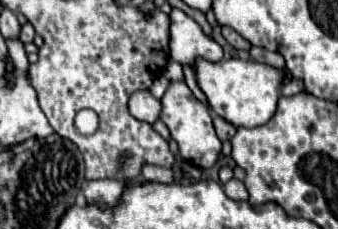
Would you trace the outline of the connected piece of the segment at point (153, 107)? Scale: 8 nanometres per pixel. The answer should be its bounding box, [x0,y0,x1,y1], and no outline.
[129,91,161,123]

